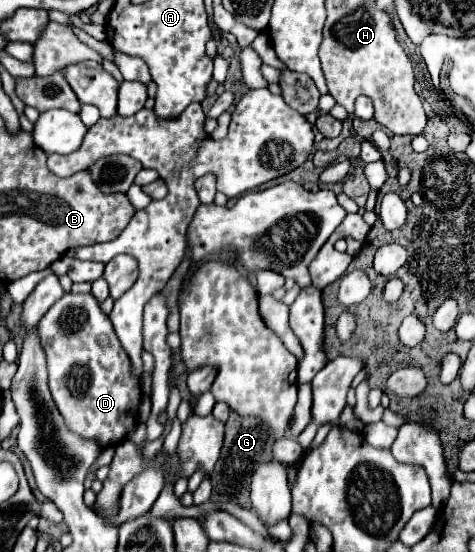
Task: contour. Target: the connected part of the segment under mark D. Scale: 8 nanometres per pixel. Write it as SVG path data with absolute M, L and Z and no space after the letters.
M64 294L38 322L38 338L48 360L48 384L52 398L70 432L98 444L120 444L138 426L138 408L142 402L140 376L132 374L130 358L122 348L110 318L100 310L92 294Z

